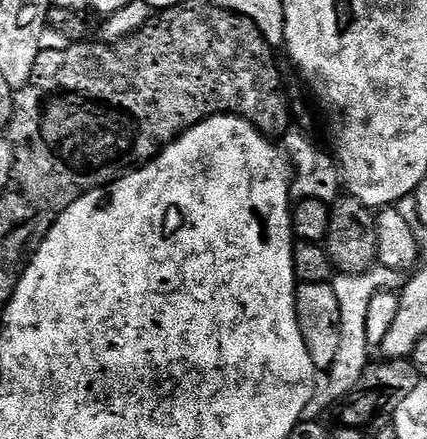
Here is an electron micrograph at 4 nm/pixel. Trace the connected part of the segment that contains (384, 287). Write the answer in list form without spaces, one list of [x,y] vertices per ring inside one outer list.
[[[374,265],[365,273],[361,274],[340,274],[338,273],[331,282],[335,293],[337,293],[339,308],[339,335],[341,344],[337,348],[337,360],[332,364],[331,369],[335,371],[335,386],[343,386],[343,382],[358,382],[360,376],[366,370],[370,359],[368,348],[371,339],[365,330],[365,323],[368,320],[369,304],[373,296],[384,292],[400,291],[405,283],[404,275],[388,266]]]

